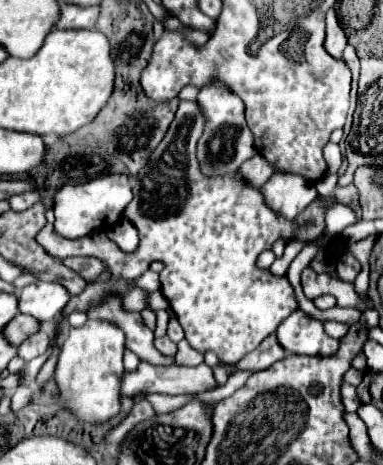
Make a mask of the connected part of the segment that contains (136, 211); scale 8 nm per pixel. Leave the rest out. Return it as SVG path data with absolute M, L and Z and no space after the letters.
M181 101L179 111L165 139L149 157L147 167L143 167L141 173L137 175L137 185L133 187L135 197L129 203L129 209L125 209L125 217L139 231L139 247L133 253L124 253L106 236L105 231L100 229L79 239L67 239L57 235L53 231L53 225L47 223L37 235L37 241L45 245L47 253L53 253L55 257L61 259L73 256L99 257L107 263L109 271L113 273L113 279L109 283L89 285L79 297L73 297L63 313L71 313L73 309L81 309L81 311L89 309L89 301L97 301L97 297L101 297L105 289L115 289L115 293L125 293L127 291L125 285L135 277L139 277L145 271L145 267L149 267L149 261L163 261L165 263L165 269L161 271L163 295L167 297L173 313L177 315L189 345L199 353L213 351L223 363L237 363L247 353L251 353L269 333L275 333L277 325L297 307L293 299L293 287L287 276L277 277L271 275L271 271L267 269L259 269L257 257L261 251L271 249L277 239L291 241L301 225L295 219L287 219L281 213L273 211L265 203L261 189L245 181L239 171L227 173L223 177L203 175L195 155L197 141L203 135L203 127L205 127L205 115L199 103Z

